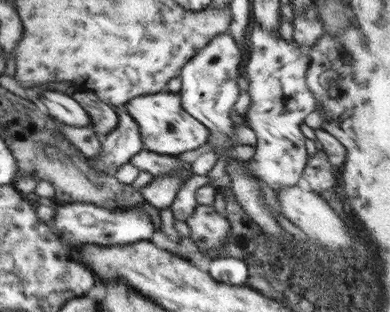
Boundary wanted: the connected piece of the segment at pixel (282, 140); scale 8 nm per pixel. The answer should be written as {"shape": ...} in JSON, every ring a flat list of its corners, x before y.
{"shape":[[254,18,249,25,246,42,246,59,242,64,241,75,247,74,247,78,250,80,246,92,251,98,251,105,245,111,245,120,253,128,253,132,257,136,257,142,253,158,249,161,243,161,241,166,247,175,267,182,274,190,301,185,303,184,302,175,306,168,308,155,305,149,306,138,300,128,305,117,318,108,318,102,306,84,306,72,310,64,307,53,309,47,284,40,279,32,272,32,262,28]]}

